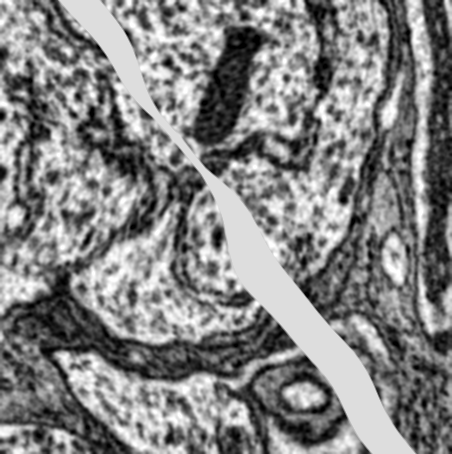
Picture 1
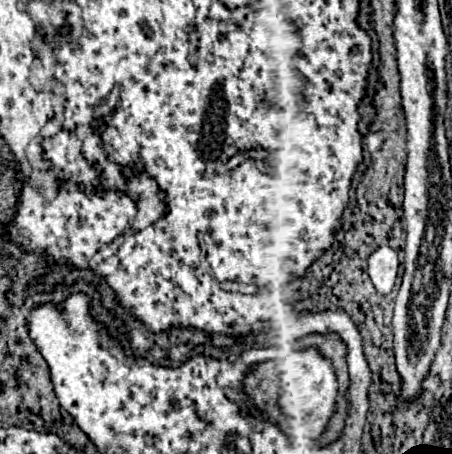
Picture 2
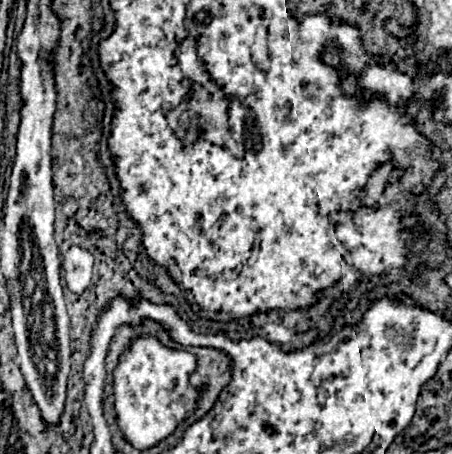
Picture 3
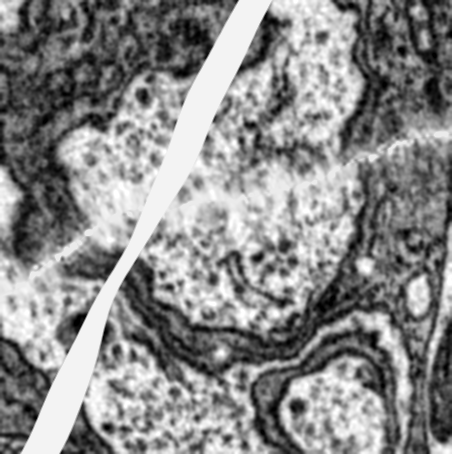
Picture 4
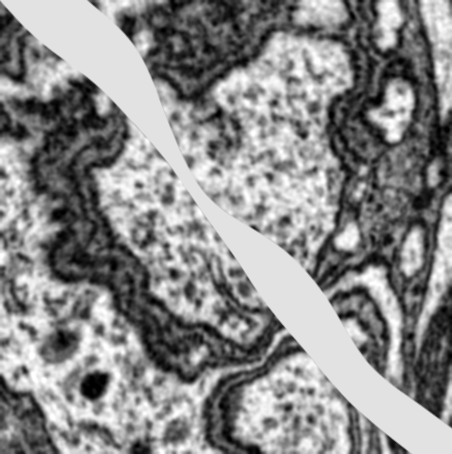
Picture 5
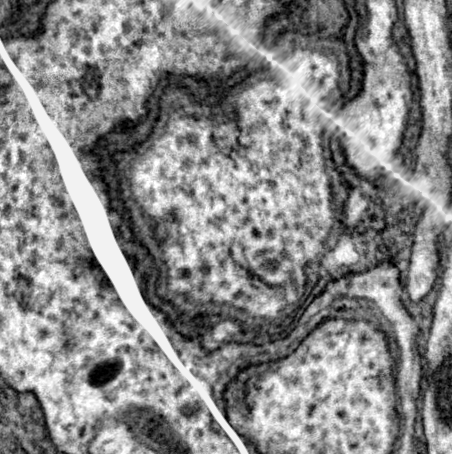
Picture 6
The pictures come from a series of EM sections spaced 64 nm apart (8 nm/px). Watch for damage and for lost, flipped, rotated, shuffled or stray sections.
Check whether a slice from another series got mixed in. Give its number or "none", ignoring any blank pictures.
none

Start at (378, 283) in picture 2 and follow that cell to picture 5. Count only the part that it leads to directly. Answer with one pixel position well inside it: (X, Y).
(413, 253)

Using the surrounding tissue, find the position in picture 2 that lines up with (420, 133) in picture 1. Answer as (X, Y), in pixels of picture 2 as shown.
(415, 160)

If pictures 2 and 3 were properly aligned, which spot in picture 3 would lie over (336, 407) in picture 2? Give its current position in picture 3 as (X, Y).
(124, 410)

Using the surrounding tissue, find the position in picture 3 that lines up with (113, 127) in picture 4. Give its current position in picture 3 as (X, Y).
(344, 134)

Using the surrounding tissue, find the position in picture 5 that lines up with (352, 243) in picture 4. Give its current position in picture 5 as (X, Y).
(346, 218)

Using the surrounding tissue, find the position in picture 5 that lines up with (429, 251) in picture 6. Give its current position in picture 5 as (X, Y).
(424, 225)

